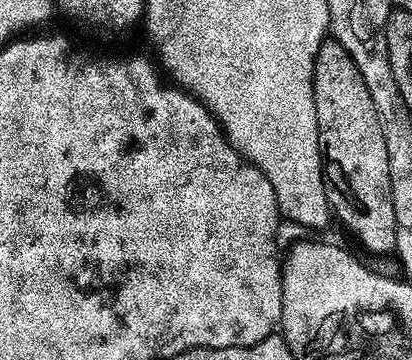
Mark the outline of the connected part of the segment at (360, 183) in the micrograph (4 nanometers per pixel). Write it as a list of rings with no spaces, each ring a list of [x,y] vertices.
[[[325,41],[320,46],[320,52],[316,58],[314,67],[314,77],[312,78],[314,85],[314,109],[318,113],[318,141],[320,142],[320,158],[324,160],[324,178],[327,186],[330,188],[331,194],[335,196],[331,200],[330,207],[340,218],[340,223],[365,247],[368,251],[373,251],[376,255],[384,255],[393,250],[396,246],[396,218],[394,217],[394,201],[390,193],[390,157],[386,157],[386,141],[382,137],[382,125],[378,125],[378,113],[374,113],[374,101],[370,101],[370,92],[366,90],[366,81],[362,81],[362,73],[358,73],[358,67],[354,65],[354,61],[350,61],[350,53],[346,53],[346,49],[342,49],[342,45],[335,41]]]

